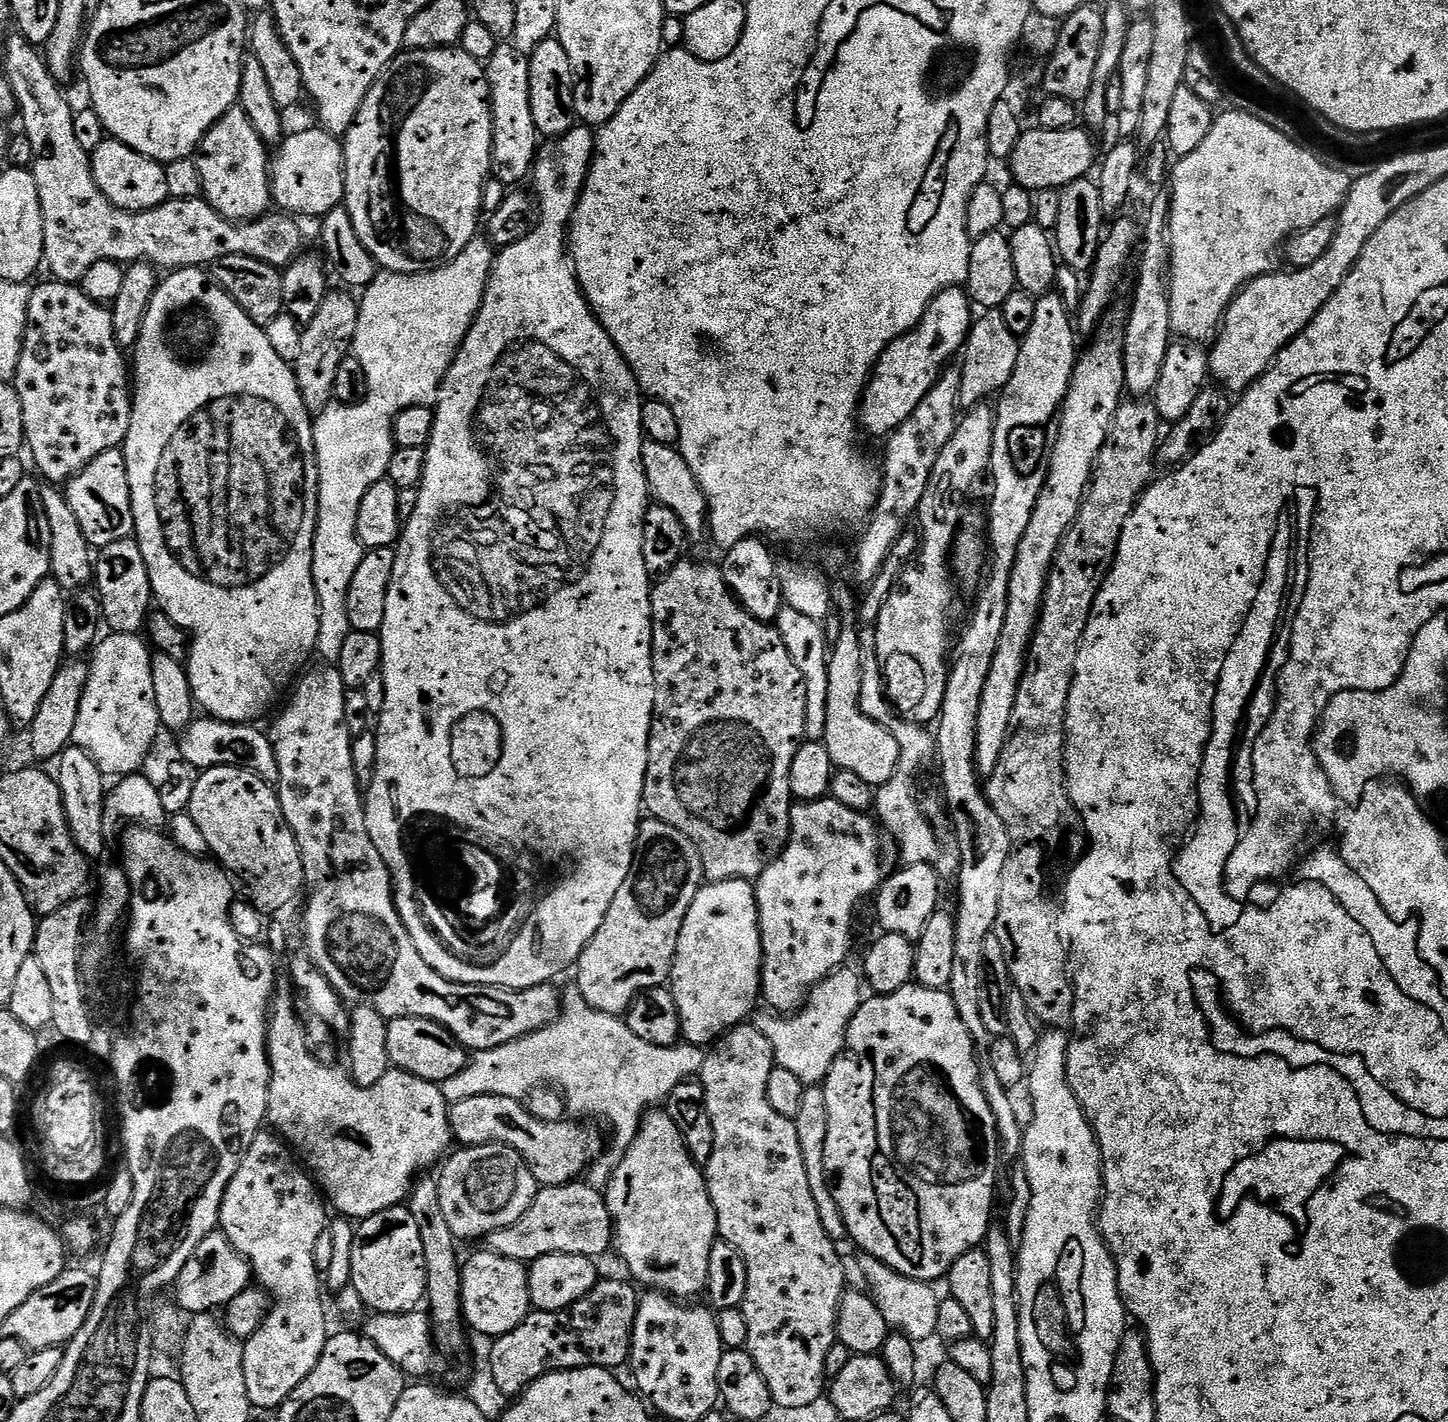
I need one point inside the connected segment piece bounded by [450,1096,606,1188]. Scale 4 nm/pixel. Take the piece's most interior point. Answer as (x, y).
(560, 1152)

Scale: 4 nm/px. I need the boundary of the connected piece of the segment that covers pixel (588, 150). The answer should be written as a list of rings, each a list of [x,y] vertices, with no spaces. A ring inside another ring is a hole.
[[[577,126],[577,127],[574,127],[574,128],[571,128],[571,130],[569,130],[569,131],[568,131],[568,133],[567,133],[567,134],[565,134],[565,136],[558,136],[558,137],[555,137],[555,138],[552,138],[552,139],[549,139],[549,140],[548,140],[548,141],[547,141],[547,142],[544,142],[544,143],[541,143],[541,145],[540,145],[540,147],[539,147],[539,149],[538,149],[538,151],[537,151],[537,153],[536,153],[536,162],[535,162],[535,165],[534,165],[534,167],[533,167],[533,169],[532,169],[532,175],[531,175],[531,177],[530,177],[530,185],[531,185],[531,184],[532,184],[532,188],[533,188],[533,189],[532,189],[532,188],[531,188],[531,191],[532,191],[532,192],[533,192],[533,193],[534,193],[534,196],[535,196],[535,199],[536,199],[536,200],[537,200],[537,201],[538,201],[538,215],[537,215],[537,217],[536,217],[536,223],[535,223],[535,224],[533,224],[533,226],[532,226],[532,230],[531,230],[531,232],[527,232],[527,233],[526,233],[526,235],[524,235],[524,236],[523,236],[523,237],[522,237],[522,239],[521,239],[521,240],[519,240],[519,241],[518,241],[518,242],[514,242],[514,243],[513,243],[513,244],[511,244],[511,245],[510,245],[510,246],[506,246],[506,247],[505,247],[505,248],[501,248],[501,249],[499,249],[499,251],[497,251],[497,252],[496,252],[496,253],[495,253],[495,256],[494,256],[494,259],[493,259],[493,261],[492,261],[492,273],[491,273],[491,274],[490,274],[490,278],[489,278],[489,279],[488,279],[488,285],[487,285],[487,286],[486,286],[486,290],[485,290],[485,291],[484,291],[484,297],[483,297],[483,298],[482,298],[482,302],[481,302],[481,303],[480,303],[480,309],[479,309],[479,310],[478,310],[478,314],[477,314],[477,315],[476,315],[476,317],[475,317],[475,318],[474,318],[474,322],[473,322],[473,323],[472,323],[472,325],[471,325],[471,326],[470,326],[470,330],[469,330],[469,331],[468,331],[468,333],[467,333],[467,334],[466,334],[466,338],[465,338],[465,339],[464,339],[464,341],[463,341],[463,342],[462,342],[462,346],[461,346],[461,347],[460,347],[460,348],[459,348],[459,350],[457,350],[457,352],[456,352],[456,356],[455,356],[455,357],[454,357],[454,359],[452,359],[452,364],[451,364],[451,365],[450,365],[450,367],[448,367],[448,372],[447,372],[447,374],[446,374],[446,375],[444,375],[444,381],[442,381],[442,382],[441,382],[441,384],[440,384],[440,395],[439,395],[439,397],[438,397],[438,399],[437,399],[437,400],[436,400],[436,401],[435,401],[435,404],[434,404],[434,411],[435,411],[435,413],[436,413],[436,421],[435,421],[435,422],[434,422],[434,430],[433,430],[433,431],[432,431],[432,433],[431,433],[431,434],[430,434],[430,442],[429,442],[429,443],[428,443],[428,446],[427,446],[427,448],[425,448],[425,449],[424,449],[424,453],[425,453],[425,454],[426,454],[426,466],[425,466],[425,467],[424,467],[424,473],[423,473],[423,474],[422,474],[422,478],[421,478],[421,479],[420,479],[420,486],[419,486],[419,489],[418,489],[418,506],[414,506],[414,514],[413,514],[413,515],[412,515],[412,517],[410,517],[410,518],[409,518],[409,519],[408,519],[408,520],[405,520],[405,521],[403,521],[403,524],[402,524],[402,531],[401,531],[401,533],[400,533],[400,539],[399,539],[399,540],[397,540],[397,541],[396,541],[396,543],[395,543],[395,545],[394,545],[394,547],[395,547],[395,550],[396,550],[396,557],[395,557],[395,558],[394,558],[394,574],[393,574],[393,575],[392,575],[392,577],[391,577],[391,578],[390,578],[390,590],[389,590],[389,591],[388,591],[388,593],[387,593],[387,594],[386,594],[386,618],[382,618],[382,626],[381,626],[381,627],[380,627],[380,631],[379,631],[379,633],[378,633],[378,635],[379,635],[379,638],[380,638],[380,641],[381,641],[381,642],[382,642],[382,662],[381,662],[381,663],[380,663],[380,671],[379,671],[379,675],[381,675],[381,676],[383,676],[383,678],[384,678],[384,685],[385,685],[385,686],[386,686],[386,702],[385,702],[385,703],[384,703],[384,708],[383,708],[383,709],[382,709],[382,711],[380,711],[380,713],[378,713],[378,720],[380,720],[380,725],[378,725],[378,726],[377,726],[377,728],[376,728],[376,773],[374,773],[374,774],[373,774],[373,776],[372,776],[372,785],[370,785],[370,786],[369,786],[369,788],[368,788],[368,785],[367,785],[367,788],[366,788],[366,799],[365,799],[365,801],[364,801],[364,821],[365,821],[365,822],[366,822],[366,830],[367,830],[367,831],[368,831],[368,833],[369,833],[369,834],[370,834],[370,842],[374,842],[374,846],[375,846],[375,847],[376,847],[376,849],[377,849],[377,850],[378,850],[378,854],[382,854],[382,862],[386,862],[386,866],[387,866],[387,867],[388,867],[388,869],[389,869],[389,870],[390,870],[390,874],[391,874],[391,875],[392,875],[392,882],[393,882],[393,885],[394,885],[394,895],[395,895],[395,897],[396,897],[396,909],[398,909],[398,910],[399,910],[399,911],[400,911],[400,917],[401,917],[401,918],[402,918],[402,922],[403,922],[403,923],[404,923],[404,925],[405,925],[405,926],[406,926],[406,930],[407,930],[407,931],[408,931],[408,933],[409,933],[409,934],[410,934],[410,938],[414,938],[414,946],[418,946],[418,954],[422,954],[422,958],[423,958],[423,959],[424,959],[424,961],[425,961],[425,962],[426,962],[426,966],[430,966],[430,967],[431,967],[431,968],[433,968],[433,970],[435,970],[435,972],[437,972],[437,973],[438,973],[438,974],[442,974],[442,978],[446,978],[446,979],[447,979],[447,980],[453,980],[453,981],[454,981],[454,982],[458,982],[458,983],[459,983],[459,984],[496,984],[496,985],[497,985],[497,986],[499,986],[499,987],[500,987],[500,988],[533,988],[533,987],[534,987],[534,986],[538,986],[538,985],[539,985],[539,984],[546,984],[546,983],[549,983],[549,982],[552,982],[552,981],[555,981],[555,980],[556,980],[556,979],[557,979],[557,978],[556,978],[556,977],[555,977],[555,976],[556,976],[556,975],[558,975],[558,974],[559,974],[559,972],[564,972],[564,971],[566,971],[566,970],[567,970],[567,968],[568,968],[568,971],[569,971],[569,969],[571,969],[571,968],[572,968],[572,967],[573,967],[573,965],[575,965],[575,963],[576,963],[576,961],[577,961],[577,960],[579,960],[579,958],[580,958],[580,955],[581,955],[581,954],[582,954],[582,950],[583,950],[583,949],[584,949],[584,948],[585,948],[585,946],[586,946],[586,945],[587,945],[587,944],[588,944],[588,943],[589,943],[589,942],[590,942],[590,938],[594,938],[594,934],[598,934],[598,926],[602,926],[602,922],[603,922],[603,921],[604,921],[604,919],[605,919],[605,918],[606,918],[606,910],[610,910],[610,902],[614,902],[614,894],[618,894],[618,890],[619,890],[619,888],[621,888],[621,886],[622,886],[622,882],[626,882],[626,878],[627,878],[627,877],[628,877],[628,875],[629,875],[629,874],[630,874],[630,866],[631,866],[631,865],[632,865],[632,858],[633,858],[633,856],[635,856],[635,855],[636,855],[636,830],[637,830],[637,827],[638,827],[638,825],[639,825],[639,823],[640,823],[640,821],[641,821],[641,819],[642,819],[642,805],[643,805],[643,802],[644,802],[644,775],[645,775],[645,774],[646,774],[646,766],[647,766],[647,765],[648,765],[648,739],[649,739],[649,738],[650,738],[650,730],[651,730],[651,729],[652,729],[652,711],[653,711],[653,710],[654,710],[654,702],[655,702],[655,701],[656,701],[656,691],[655,691],[655,690],[654,690],[654,670],[653,670],[653,669],[652,669],[652,588],[651,588],[651,587],[650,587],[650,574],[649,574],[649,573],[648,573],[648,571],[647,571],[647,570],[646,570],[646,558],[642,558],[642,542],[643,542],[643,541],[644,541],[644,519],[645,519],[645,518],[646,518],[646,514],[647,514],[647,513],[648,513],[648,510],[649,510],[649,507],[650,507],[650,493],[649,493],[649,491],[648,491],[648,483],[647,483],[647,482],[646,482],[646,466],[642,466],[642,446],[643,446],[643,445],[644,445],[644,441],[645,441],[645,439],[646,439],[646,437],[645,437],[645,434],[644,434],[644,427],[643,427],[643,426],[642,426],[642,406],[643,406],[643,405],[644,405],[644,402],[645,402],[645,399],[646,399],[646,397],[645,397],[645,395],[644,395],[644,393],[643,393],[643,392],[641,392],[641,391],[640,391],[640,383],[638,383],[638,381],[636,381],[636,376],[635,376],[635,375],[634,375],[634,374],[633,374],[633,373],[632,373],[632,371],[631,371],[631,370],[630,370],[630,366],[629,366],[629,365],[628,365],[628,363],[626,363],[626,362],[625,362],[625,361],[624,361],[624,359],[623,359],[623,358],[622,358],[622,354],[621,354],[621,353],[620,353],[620,351],[619,351],[619,350],[618,350],[618,349],[616,349],[616,344],[615,344],[615,342],[614,342],[614,341],[613,341],[613,340],[612,340],[612,339],[611,339],[611,338],[610,338],[610,334],[606,334],[606,330],[605,330],[605,329],[604,329],[604,327],[602,327],[602,326],[601,326],[601,325],[600,325],[600,320],[599,320],[599,319],[598,319],[598,317],[596,317],[596,315],[594,315],[594,313],[593,313],[593,312],[592,312],[592,308],[591,308],[591,306],[590,306],[590,305],[589,305],[589,304],[588,304],[588,300],[587,300],[587,299],[586,299],[586,298],[585,298],[585,297],[584,297],[584,294],[583,294],[583,292],[581,292],[581,291],[580,291],[580,283],[579,283],[579,282],[578,282],[578,278],[577,278],[577,277],[576,277],[576,270],[575,270],[575,268],[573,268],[573,267],[572,267],[572,257],[571,257],[571,255],[570,255],[570,253],[569,253],[569,251],[568,251],[568,238],[567,238],[567,235],[566,235],[566,233],[567,233],[567,230],[568,230],[568,225],[569,225],[569,224],[571,224],[571,223],[572,223],[572,215],[573,215],[573,214],[574,214],[574,210],[575,210],[575,209],[576,209],[576,203],[577,203],[577,202],[578,202],[578,198],[579,198],[579,197],[580,197],[580,191],[581,191],[581,190],[582,190],[582,189],[584,189],[584,183],[585,183],[585,182],[586,182],[586,178],[587,178],[587,177],[588,177],[588,167],[589,167],[589,166],[590,166],[590,165],[592,165],[592,154],[593,154],[593,152],[595,152],[595,150],[596,150],[596,137],[595,137],[595,135],[594,135],[594,132],[593,132],[593,129],[592,129],[592,128],[591,128],[591,127],[588,127],[588,126]],[[516,336],[537,336],[537,337],[538,337],[538,339],[539,339],[539,340],[544,340],[544,341],[545,341],[545,342],[546,342],[546,343],[547,343],[547,344],[552,344],[552,348],[556,348],[556,352],[560,352],[560,356],[564,356],[564,357],[565,357],[565,358],[567,358],[567,359],[568,359],[568,360],[572,360],[572,364],[576,364],[576,368],[580,368],[580,372],[584,372],[584,376],[588,376],[588,380],[592,380],[592,384],[593,384],[593,386],[595,386],[595,387],[596,387],[596,389],[598,389],[598,390],[599,390],[599,391],[600,391],[600,401],[601,401],[601,402],[602,402],[602,403],[603,403],[603,404],[604,404],[604,412],[603,412],[603,413],[602,413],[602,418],[606,418],[606,419],[607,419],[607,420],[608,420],[608,424],[612,424],[612,436],[616,436],[616,444],[615,444],[615,445],[614,445],[614,446],[613,446],[613,448],[612,448],[612,449],[611,449],[611,450],[610,450],[610,451],[611,451],[611,453],[612,453],[612,457],[613,457],[613,458],[614,458],[614,494],[615,494],[615,496],[616,496],[616,504],[612,504],[612,520],[608,520],[608,529],[607,529],[607,530],[606,530],[606,535],[605,535],[605,536],[604,536],[604,544],[600,544],[600,548],[599,548],[599,550],[596,550],[596,564],[592,564],[592,572],[588,572],[588,576],[584,576],[584,580],[580,580],[580,584],[576,584],[576,588],[568,588],[568,592],[560,592],[560,596],[556,596],[556,600],[552,600],[552,604],[548,604],[548,608],[540,608],[540,612],[532,612],[532,616],[524,616],[524,620],[516,620],[516,624],[508,624],[508,628],[488,628],[488,624],[476,624],[476,620],[468,620],[468,616],[464,616],[464,612],[460,612],[460,611],[459,611],[459,610],[457,610],[457,608],[455,608],[455,607],[454,607],[454,606],[453,606],[453,605],[452,605],[452,600],[448,600],[448,596],[444,596],[444,592],[440,592],[440,584],[436,584],[436,580],[432,580],[432,568],[428,568],[428,536],[429,536],[429,535],[430,535],[430,533],[431,533],[431,532],[432,532],[432,520],[436,520],[436,516],[440,516],[440,512],[441,512],[441,510],[443,510],[443,509],[444,509],[444,508],[448,508],[448,504],[468,504],[468,503],[470,503],[470,502],[471,502],[471,500],[480,500],[480,496],[484,496],[484,492],[489,492],[489,488],[488,488],[488,467],[487,467],[487,466],[485,466],[485,464],[484,464],[484,460],[483,460],[483,459],[482,459],[482,458],[481,458],[481,457],[480,457],[480,452],[476,452],[476,448],[472,448],[472,443],[473,443],[473,442],[474,442],[474,441],[472,441],[472,432],[471,432],[471,431],[470,431],[470,426],[471,426],[471,425],[472,425],[472,412],[473,412],[473,411],[474,411],[474,409],[475,409],[475,408],[476,408],[476,400],[480,400],[480,392],[481,392],[481,391],[482,391],[482,390],[483,390],[483,388],[484,388],[484,380],[488,380],[488,372],[492,372],[492,363],[494,363],[494,361],[495,361],[495,360],[496,360],[496,356],[500,356],[500,352],[501,352],[501,350],[503,350],[503,349],[504,349],[504,344],[508,344],[508,340],[516,340]],[[563,864],[572,864],[572,873],[570,873],[570,874],[569,874],[569,876],[568,876],[568,877],[566,877],[566,878],[565,878],[565,880],[564,880],[564,881],[562,881],[562,882],[561,882],[561,884],[559,884],[559,882],[558,882],[558,881],[556,881],[556,879],[558,879],[558,878],[559,878],[559,876],[560,876],[560,867],[562,867],[562,866],[563,866]],[[524,871],[528,871],[528,876],[529,876],[529,878],[530,878],[530,879],[532,879],[532,880],[533,880],[533,882],[534,882],[534,883],[536,883],[536,884],[537,884],[537,886],[538,886],[538,887],[540,887],[540,888],[541,888],[541,890],[542,890],[542,891],[544,891],[544,892],[552,892],[552,893],[550,893],[550,894],[549,894],[549,896],[548,896],[548,897],[546,897],[546,898],[545,898],[545,900],[540,900],[540,901],[538,901],[538,902],[537,902],[537,904],[536,904],[536,909],[534,909],[534,910],[533,910],[533,912],[532,912],[532,920],[528,920],[528,921],[526,921],[526,922],[525,922],[525,924],[524,924],[524,925],[522,925],[522,926],[521,926],[521,928],[520,928],[520,933],[518,933],[518,934],[517,934],[517,936],[515,936],[515,934],[514,934],[514,933],[512,933],[512,931],[514,931],[514,930],[515,930],[515,928],[516,928],[516,912],[515,912],[515,908],[516,908],[516,899],[518,899],[518,898],[519,898],[519,896],[524,896],[524,895],[526,895],[526,894],[527,894],[527,892],[528,892],[528,876],[527,876],[527,874],[526,874],[526,873],[524,873]]]

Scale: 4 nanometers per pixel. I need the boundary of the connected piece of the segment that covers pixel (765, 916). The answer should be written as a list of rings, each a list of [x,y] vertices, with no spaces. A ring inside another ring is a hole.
[[[831,798],[793,803],[792,813],[790,814],[790,826],[792,829],[788,831],[787,844],[780,851],[779,856],[769,864],[767,870],[760,876],[757,876],[754,881],[756,905],[758,906],[758,922],[760,923],[760,941],[764,951],[762,966],[760,967],[760,990],[763,1003],[768,1003],[772,1007],[769,1009],[776,1014],[791,1014],[800,1011],[804,1006],[804,1001],[808,999],[809,992],[816,985],[823,982],[831,972],[845,967],[847,960],[844,959],[847,958],[848,951],[852,948],[852,923],[856,920],[856,911],[859,910],[860,903],[867,896],[869,899],[875,897],[876,893],[879,892],[880,885],[886,879],[884,867],[891,862],[892,852],[894,856],[893,845],[891,843],[888,843],[889,845],[884,844],[884,840],[886,841],[885,833],[882,831],[881,825],[871,815],[858,810],[850,810],[850,806],[842,806],[842,802]]]

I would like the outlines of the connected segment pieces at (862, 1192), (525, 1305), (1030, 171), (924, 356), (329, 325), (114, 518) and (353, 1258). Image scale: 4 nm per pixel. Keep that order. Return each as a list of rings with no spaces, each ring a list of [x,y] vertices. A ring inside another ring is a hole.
[[[913,982],[896,992],[872,994],[869,997],[869,1000],[867,997],[861,1003],[854,1018],[848,1023],[848,1030],[844,1034],[844,1049],[838,1054],[834,1066],[830,1066],[822,1085],[826,1094],[826,1114],[830,1114],[830,1130],[826,1130],[824,1155],[828,1185],[834,1194],[834,1202],[838,1202],[838,1210],[842,1210],[842,1222],[846,1222],[848,1231],[847,1239],[853,1240],[863,1255],[878,1258],[878,1262],[886,1262],[886,1266],[898,1270],[898,1274],[906,1274],[906,1278],[943,1281],[952,1264],[958,1262],[962,1254],[983,1245],[988,1228],[994,1222],[992,1203],[996,1200],[996,1175],[1000,1172],[1002,1149],[996,1134],[996,1119],[980,1085],[981,1065],[976,1064],[978,1049],[966,1026],[962,1026],[962,1018],[951,996],[943,988],[924,988]]]
[[[481,1250],[463,1261],[460,1270],[460,1305],[467,1327],[481,1332],[487,1338],[510,1334],[533,1311],[528,1281],[529,1265],[497,1252]],[[469,1324],[469,1325],[468,1325]]]
[[[1033,126],[1032,129],[1021,131],[1018,144],[1012,151],[1010,167],[1012,167],[1011,179],[1033,193],[1041,192],[1047,188],[1062,189],[1070,182],[1085,179],[1088,172],[1097,163],[1096,148],[1089,133],[1083,127],[1063,128],[1062,130],[1050,130]]]
[[[963,287],[944,288],[930,302],[926,314],[915,328],[904,336],[891,340],[886,350],[877,360],[860,398],[858,424],[861,429],[869,428],[876,436],[887,437],[918,407],[918,402],[926,398],[930,386],[934,386],[937,376],[944,371],[952,355],[959,353],[972,328],[974,305]]]
[[[339,290],[340,292],[329,291],[324,301],[318,308],[317,314],[311,318],[308,324],[303,325],[304,333],[302,334],[302,350],[298,353],[294,365],[296,381],[300,387],[302,398],[306,402],[309,412],[319,414],[327,404],[333,403],[334,400],[334,377],[338,375],[338,362],[342,362],[344,356],[349,355],[350,345],[354,334],[358,330],[358,314],[360,305],[357,297],[351,291]]]
[[[111,448],[98,458],[94,458],[83,470],[73,476],[63,489],[64,496],[68,499],[70,510],[74,510],[74,518],[78,518],[78,527],[82,534],[86,534],[86,542],[94,550],[110,546],[110,542],[122,542],[129,539],[135,533],[134,510],[130,498],[130,478],[126,470],[126,458],[120,448]]]
[[[407,1206],[387,1208],[373,1216],[367,1216],[355,1225],[356,1237],[352,1240],[352,1249],[348,1252],[348,1272],[352,1275],[350,1287],[358,1290],[365,1309],[386,1314],[415,1312],[425,1303],[428,1291],[426,1278],[426,1250],[422,1250],[422,1230]]]

